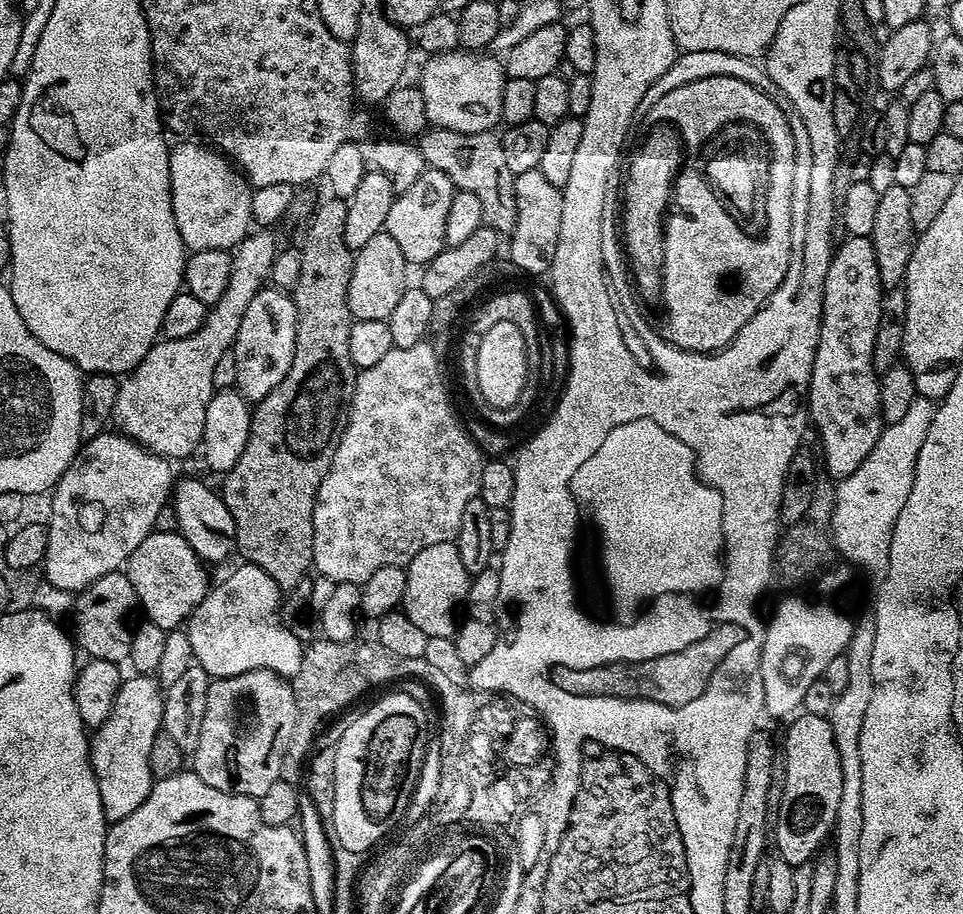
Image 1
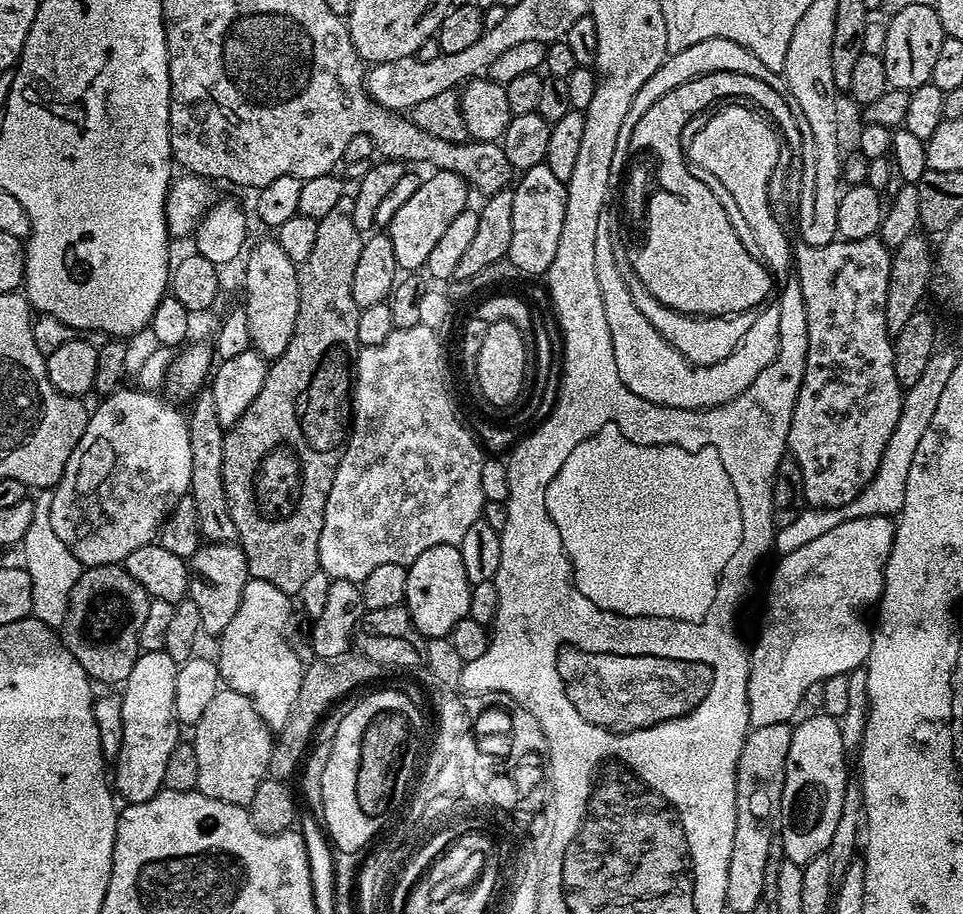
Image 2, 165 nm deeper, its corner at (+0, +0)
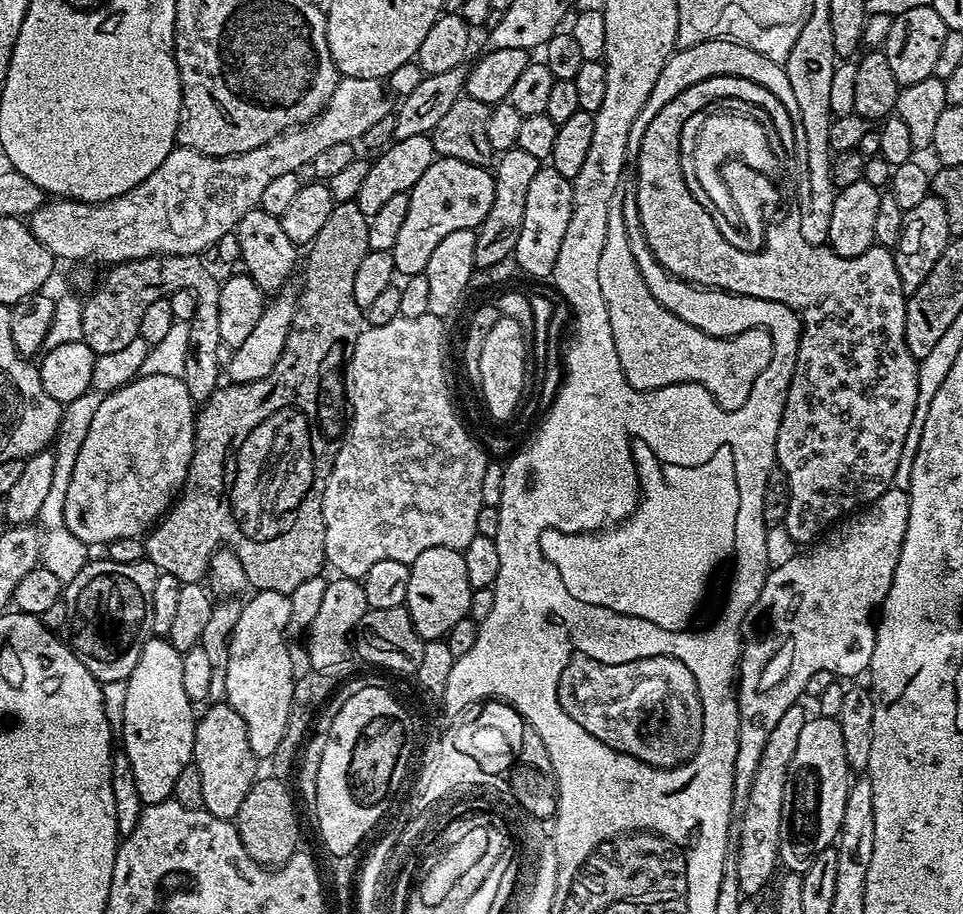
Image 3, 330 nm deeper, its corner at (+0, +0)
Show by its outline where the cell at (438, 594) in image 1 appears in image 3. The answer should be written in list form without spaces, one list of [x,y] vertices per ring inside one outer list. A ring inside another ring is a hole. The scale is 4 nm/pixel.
[[[434,546],[430,550],[422,550],[418,558],[410,566],[410,590],[406,590],[406,607],[414,622],[414,630],[425,640],[442,640],[447,637],[454,625],[462,622],[470,610],[470,598],[474,589],[470,586],[470,578],[466,578],[466,562],[464,553],[458,548]]]

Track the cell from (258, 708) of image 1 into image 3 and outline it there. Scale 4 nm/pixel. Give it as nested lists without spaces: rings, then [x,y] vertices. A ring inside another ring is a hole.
[[[226,702],[209,703],[204,710],[196,722],[192,751],[192,763],[202,778],[203,809],[223,820],[235,821],[246,794],[250,794],[250,786],[258,779],[258,761],[250,750],[250,734],[246,734],[246,722],[242,722],[238,710]]]

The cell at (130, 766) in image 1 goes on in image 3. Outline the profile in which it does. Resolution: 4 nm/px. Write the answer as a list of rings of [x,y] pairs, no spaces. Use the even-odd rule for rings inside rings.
[[[167,638],[145,640],[138,666],[134,666],[123,688],[122,750],[130,758],[141,805],[157,804],[171,797],[178,774],[192,763],[198,716],[192,700],[186,698],[186,686],[182,683],[182,653]]]

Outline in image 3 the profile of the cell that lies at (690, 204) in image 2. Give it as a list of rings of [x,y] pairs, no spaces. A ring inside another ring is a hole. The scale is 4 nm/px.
[[[710,77],[705,78],[703,82],[694,82],[694,86],[686,86],[686,90],[682,90],[682,94],[678,94],[678,98],[666,102],[666,106],[662,106],[662,110],[658,110],[656,117],[650,118],[650,126],[646,126],[646,134],[642,134],[642,146],[634,153],[634,164],[636,160],[634,189],[637,194],[638,215],[641,219],[642,230],[645,232],[645,240],[654,258],[669,274],[684,280],[686,283],[702,288],[718,288],[722,292],[733,292],[739,296],[753,296],[754,298],[773,300],[779,304],[784,304],[799,316],[801,326],[800,345],[794,362],[794,378],[790,378],[790,390],[786,398],[786,406],[782,410],[782,422],[778,426],[776,462],[788,478],[790,494],[792,495],[788,503],[788,513],[783,523],[784,529],[788,531],[790,538],[795,540],[797,545],[808,546],[825,529],[835,525],[845,514],[855,513],[857,510],[871,505],[873,500],[876,500],[882,494],[886,494],[886,490],[893,487],[894,470],[898,470],[898,458],[902,458],[902,442],[906,442],[906,434],[910,434],[910,422],[914,422],[914,406],[918,406],[918,361],[912,357],[906,346],[906,306],[908,302],[906,293],[902,290],[902,282],[898,278],[896,257],[891,247],[873,246],[870,250],[866,250],[866,254],[858,254],[854,258],[842,258],[830,247],[806,242],[806,238],[802,234],[800,210],[796,206],[792,206],[792,209],[777,224],[772,222],[767,225],[764,233],[764,247],[757,251],[743,252],[738,250],[728,239],[722,238],[722,234],[716,229],[714,218],[710,218],[708,208],[694,195],[689,181],[688,184],[684,181],[686,168],[680,162],[680,131],[686,122],[686,118],[698,114],[698,110],[702,110],[712,101],[725,100],[726,98],[741,100],[744,97],[744,92],[740,92],[740,88],[732,88],[732,84],[736,84],[736,77]]]

